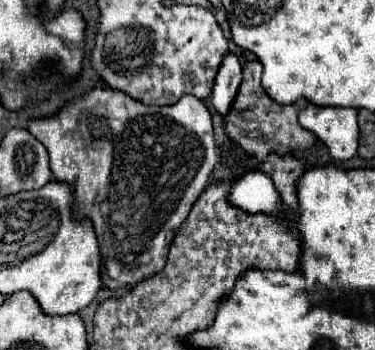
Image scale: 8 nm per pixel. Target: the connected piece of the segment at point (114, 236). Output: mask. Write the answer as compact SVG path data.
M97 87L89 91L85 99L65 105L59 115L31 121L29 133L49 151L53 179L71 185L73 219L91 219L99 243L107 249L107 253L101 251L101 263L105 265L101 281L105 289L133 287L165 267L167 251L179 225L187 219L193 203L203 193L213 167L221 161L219 147L213 137L211 115L193 95L181 97L175 105L159 107L145 105L127 93L113 91L109 87Z

